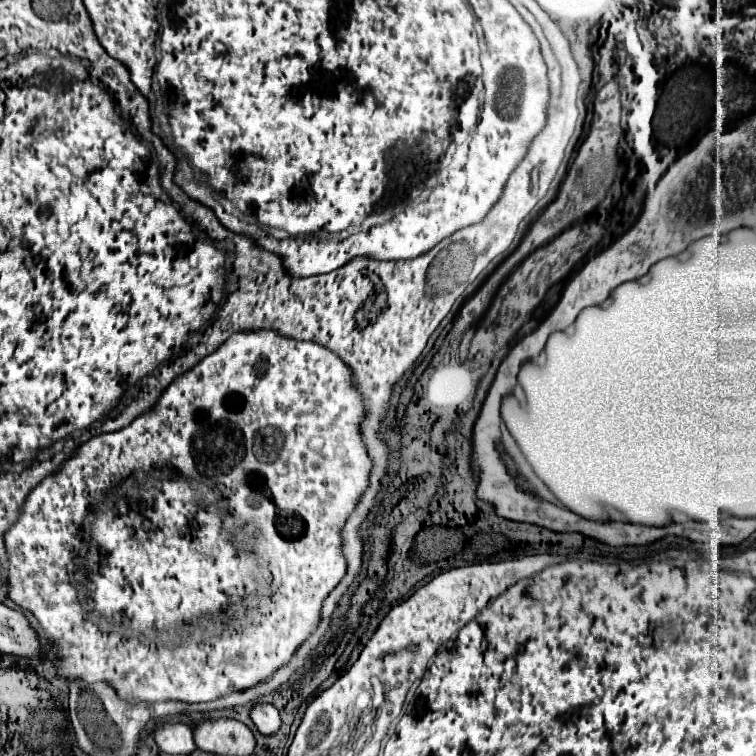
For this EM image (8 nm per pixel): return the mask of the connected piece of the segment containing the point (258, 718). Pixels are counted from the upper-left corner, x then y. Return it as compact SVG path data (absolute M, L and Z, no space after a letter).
M256 703L250 709L250 719L264 735L274 735L280 729L280 715L272 703Z

